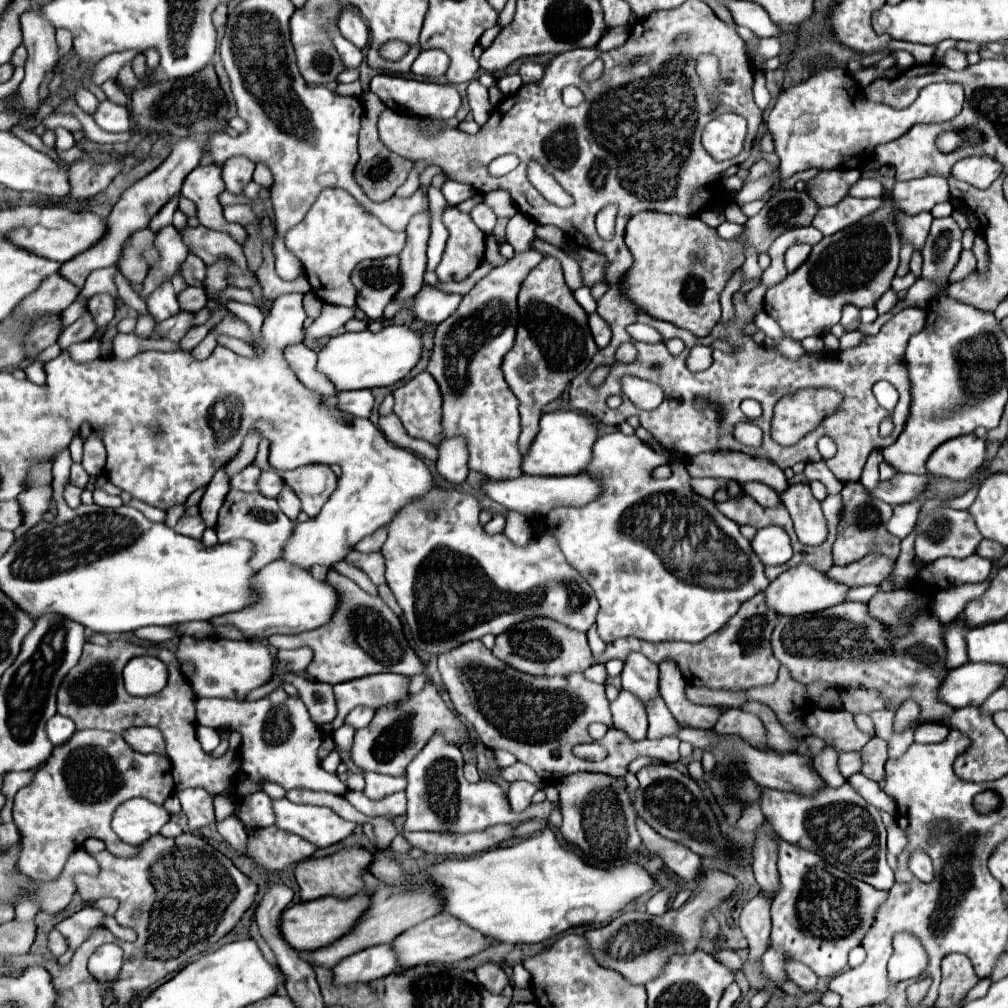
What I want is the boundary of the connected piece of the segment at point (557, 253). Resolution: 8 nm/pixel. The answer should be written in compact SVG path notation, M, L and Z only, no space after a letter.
M534 239L534 243L532 243L532 247L534 249L540 249L540 251L544 251L544 255L552 255L552 257L556 257L562 265L564 265L564 275L566 275L566 283L568 283L568 287L572 289L572 291L576 291L578 287L582 287L584 283L582 283L582 271L580 271L580 265L576 263L576 261L572 261L568 255L564 255L560 249L556 249L554 245L550 245L550 243L544 243L542 239Z

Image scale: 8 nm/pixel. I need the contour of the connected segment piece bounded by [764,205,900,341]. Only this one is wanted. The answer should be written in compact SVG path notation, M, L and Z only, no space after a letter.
M888 205L866 215L860 223L816 243L810 257L794 273L768 289L764 309L768 305L768 315L776 319L786 337L802 341L810 335L826 335L840 321L844 305L856 305L860 309L876 305L890 289L900 263L898 253L900 237Z

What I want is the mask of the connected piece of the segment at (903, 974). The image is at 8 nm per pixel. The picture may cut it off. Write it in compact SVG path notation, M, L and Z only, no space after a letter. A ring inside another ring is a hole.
M900 933L894 939L894 955L888 961L888 979L900 983L905 979L916 979L926 969L926 951L922 951L920 941L914 935Z

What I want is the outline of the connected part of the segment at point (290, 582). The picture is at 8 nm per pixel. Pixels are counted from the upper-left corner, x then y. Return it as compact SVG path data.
M272 561L262 567L252 579L252 591L256 591L256 599L252 605L210 619L210 623L236 627L248 639L268 639L274 633L300 633L328 623L338 603L338 595L326 581L316 581L310 571L292 567L284 561Z

